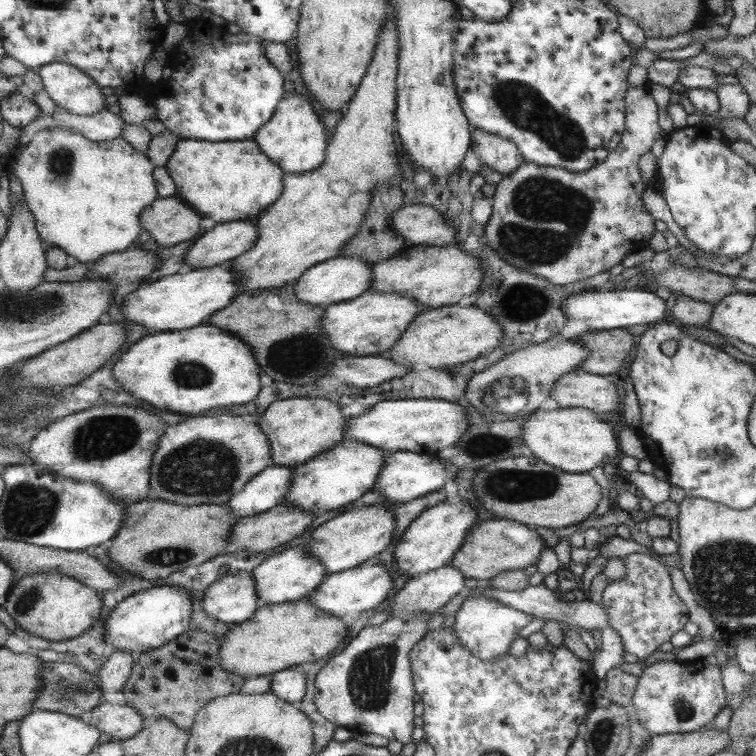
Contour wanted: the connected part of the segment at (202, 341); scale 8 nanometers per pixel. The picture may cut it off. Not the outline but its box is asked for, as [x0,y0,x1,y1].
[112,324,259,416]

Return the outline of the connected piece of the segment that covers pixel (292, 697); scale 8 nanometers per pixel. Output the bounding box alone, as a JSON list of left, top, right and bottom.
[268,665,306,704]

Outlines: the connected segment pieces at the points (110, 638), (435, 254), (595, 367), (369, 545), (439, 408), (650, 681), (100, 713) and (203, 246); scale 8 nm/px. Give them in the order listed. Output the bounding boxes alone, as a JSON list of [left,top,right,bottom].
[[103,585,191,655],[367,245,483,309],[576,329,637,376],[304,506,395,574],[344,398,465,455],[631,660,725,733],[87,703,146,741],[183,221,257,270]]

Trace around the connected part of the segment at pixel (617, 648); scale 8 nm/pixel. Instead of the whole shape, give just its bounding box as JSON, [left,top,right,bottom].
[593,624,624,680]

